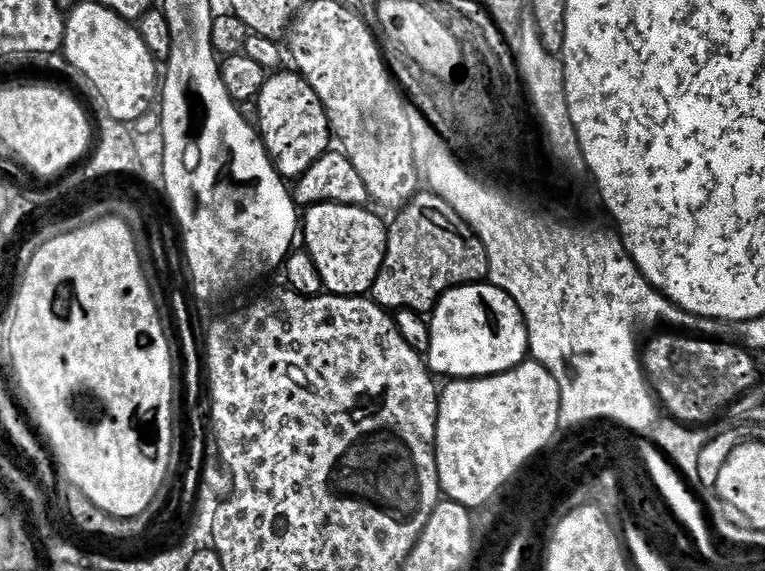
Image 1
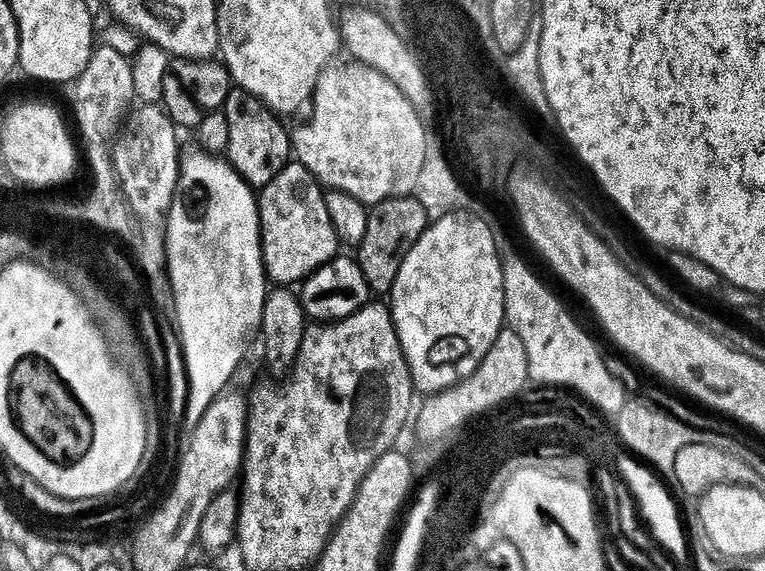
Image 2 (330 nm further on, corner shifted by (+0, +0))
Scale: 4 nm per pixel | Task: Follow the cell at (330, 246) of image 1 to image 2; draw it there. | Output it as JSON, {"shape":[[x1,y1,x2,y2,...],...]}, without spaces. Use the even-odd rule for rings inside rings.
{"shape":[[299,162,286,165,278,178,274,178,274,182,270,182,259,193,264,271,273,285,299,285,338,256,342,241,331,220,327,200,325,189,315,174]]}

